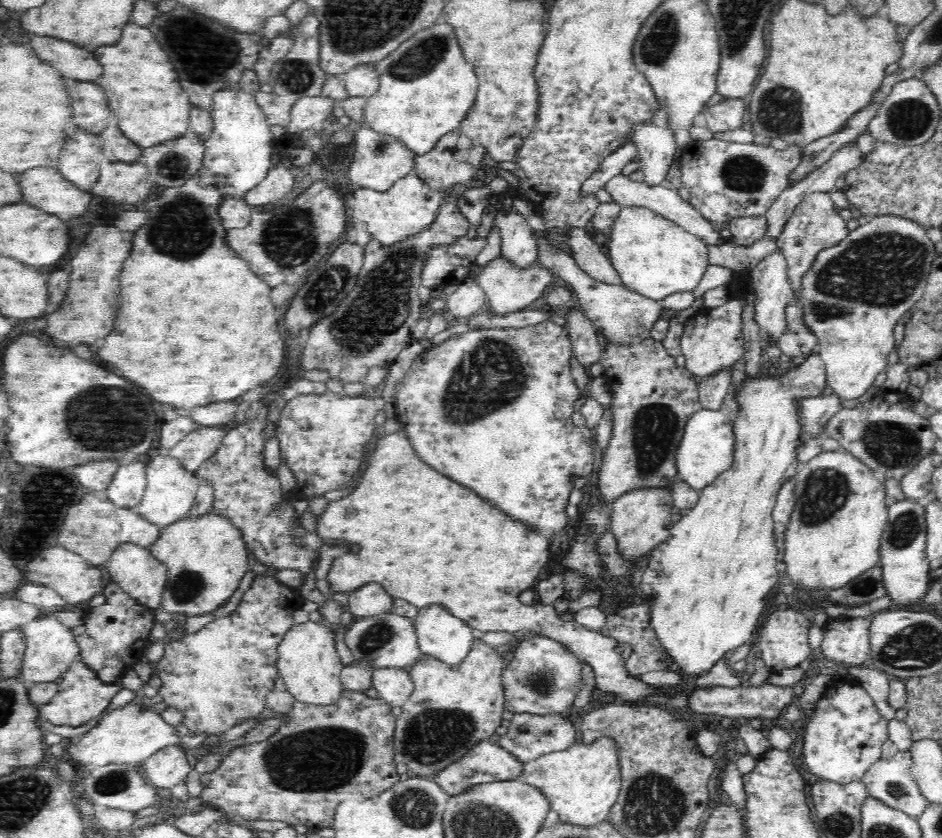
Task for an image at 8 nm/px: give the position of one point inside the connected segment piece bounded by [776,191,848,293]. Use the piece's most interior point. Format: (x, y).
(815, 224)

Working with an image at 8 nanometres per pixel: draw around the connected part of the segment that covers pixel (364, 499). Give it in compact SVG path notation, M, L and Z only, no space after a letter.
M398 430L398 432L392 432L392 434L386 434L384 436L383 433L382 438L378 440L378 444L376 444L376 450L372 452L372 456L370 456L370 462L368 462L368 468L362 472L362 476L360 476L360 482L356 484L356 488L354 488L354 492L352 494L348 494L346 498L342 498L342 500L334 500L330 501L324 512L319 516L320 518L317 520L316 526L318 527L316 530L317 535L324 541L325 544L334 545L338 544L344 546L347 549L346 554L342 554L342 556L338 556L338 558L334 558L332 560L332 565L328 570L327 580L330 585L330 591L334 593L350 593L353 589L358 588L362 584L368 582L376 582L380 584L387 592L388 595L396 598L402 598L407 600L408 602L420 608L421 606L430 604L430 603L438 603L443 604L444 607L448 609L452 613L452 615L456 616L456 618L460 618L463 620L468 626L478 633L485 634L487 632L518 632L518 630L540 630L540 632L544 632L544 636L550 636L552 640L556 640L560 644L563 644L570 652L574 653L576 658L579 658L581 662L584 664L588 664L590 666L590 670L592 670L592 674L594 674L595 678L595 687L599 688L602 692L609 692L609 694L616 694L619 702L624 702L628 704L647 704L644 702L648 702L650 698L673 698L676 701L679 701L681 704L685 704L688 706L688 710L690 712L695 712L695 714L718 714L722 717L730 717L737 718L742 717L745 719L752 718L767 718L767 719L775 719L780 713L784 712L785 709L793 702L797 700L797 696L795 695L795 686L796 684L792 684L792 686L772 686L772 684L760 685L759 687L754 686L740 686L736 688L728 688L725 686L710 686L709 688L702 687L690 687L690 685L679 685L679 686L665 686L664 688L659 687L657 685L646 684L646 682L642 682L640 678L636 678L635 674L630 673L625 665L625 653L616 652L616 648L618 648L620 644L619 641L613 639L608 634L603 633L603 631L592 632L591 630L586 630L583 626L580 626L577 622L572 620L560 622L557 615L560 615L560 612L554 612L552 608L548 608L548 606L524 606L518 599L519 595L522 593L529 593L533 589L533 584L536 582L536 578L538 578L538 574L542 572L542 568L544 568L544 564L548 562L548 540L546 540L546 532L542 530L538 530L533 528L532 525L525 524L523 521L514 520L512 516L508 516L506 512L502 512L500 508L496 508L492 502L488 502L488 500L484 500L484 498L480 498L476 492L472 492L470 488L466 488L466 486L462 486L462 484L458 484L458 482L454 482L454 480L450 480L450 478L446 478L446 476L442 476L440 472L436 472L432 466L428 466L428 464L424 464L422 460L420 460L420 456L416 454L416 450L412 448L412 444L410 444L410 440L408 440L408 436L406 436L406 432L404 430Z

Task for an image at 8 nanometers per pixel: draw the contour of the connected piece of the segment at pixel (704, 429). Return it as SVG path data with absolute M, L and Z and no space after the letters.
M700 409L691 414L681 432L673 460L676 461L676 477L698 492L712 484L714 480L732 466L733 436L731 433L731 414L724 409Z

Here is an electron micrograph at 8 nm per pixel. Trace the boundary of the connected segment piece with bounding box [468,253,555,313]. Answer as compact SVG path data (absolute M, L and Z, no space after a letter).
M500 256L492 258L490 262L482 264L474 264L469 269L468 276L474 276L476 282L483 289L486 296L487 310L494 311L494 313L503 313L506 311L515 311L528 307L542 296L548 286L555 284L552 272L542 266L528 265L527 267L520 267L508 256Z

